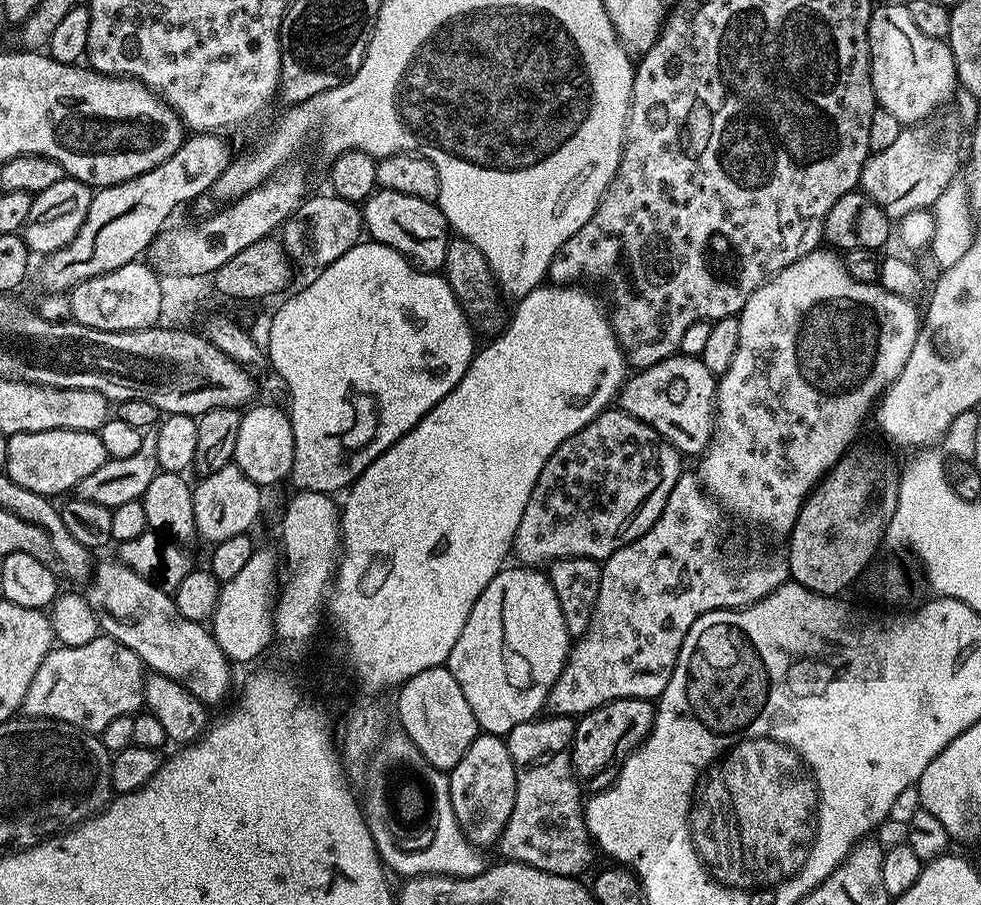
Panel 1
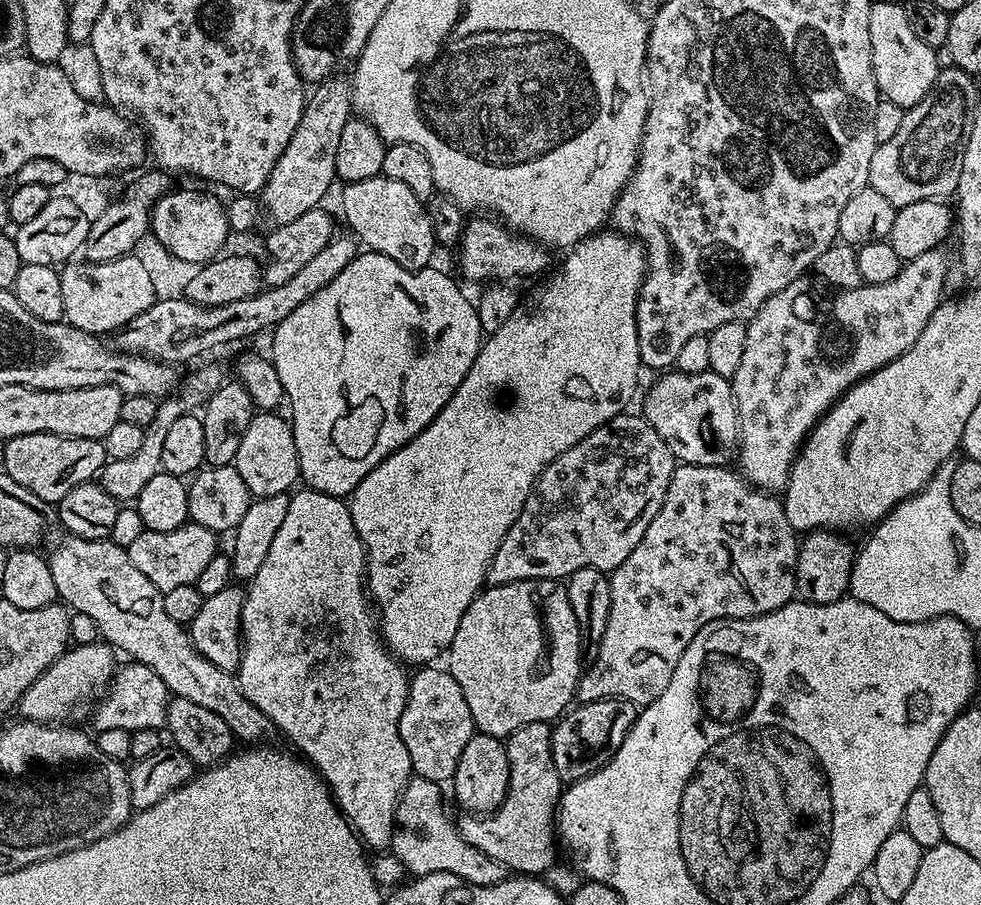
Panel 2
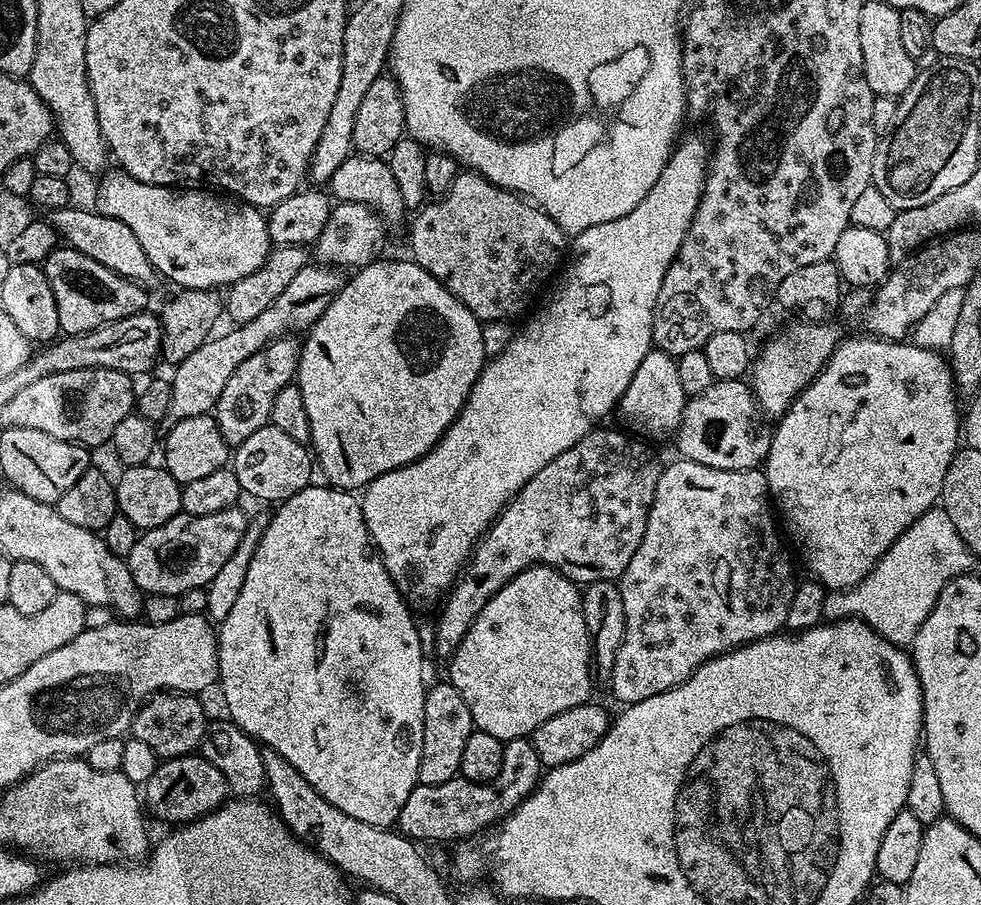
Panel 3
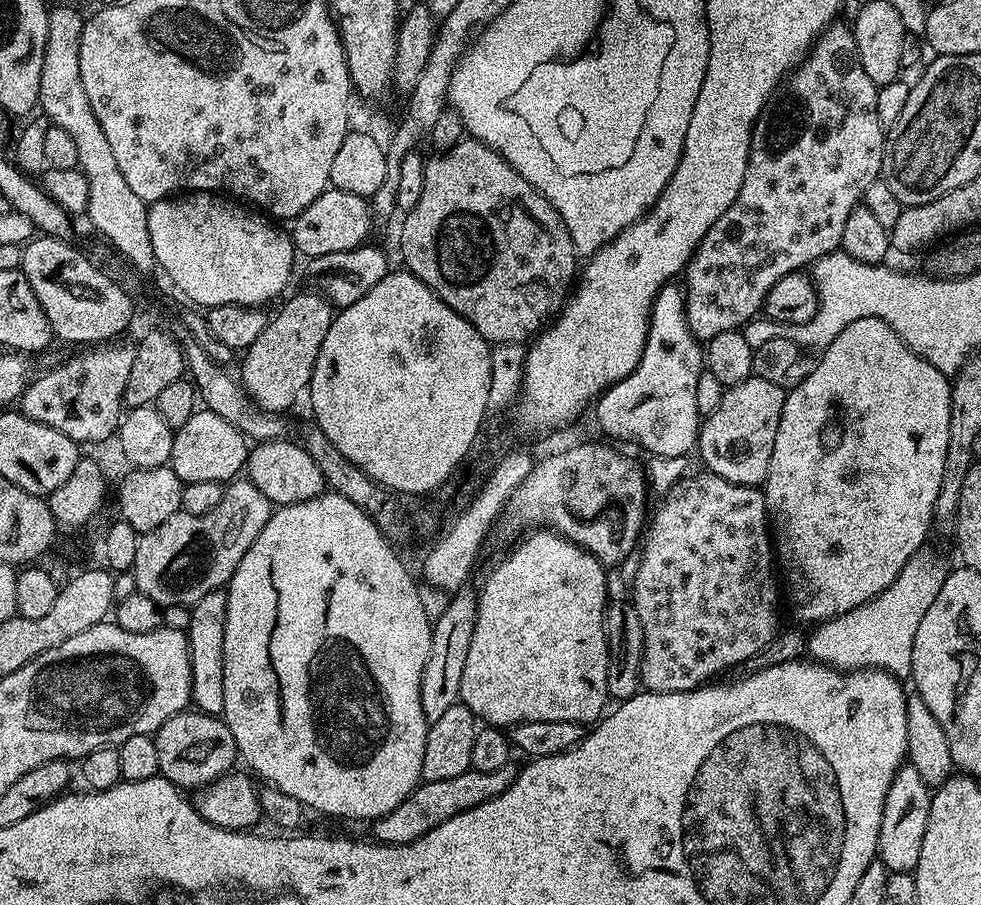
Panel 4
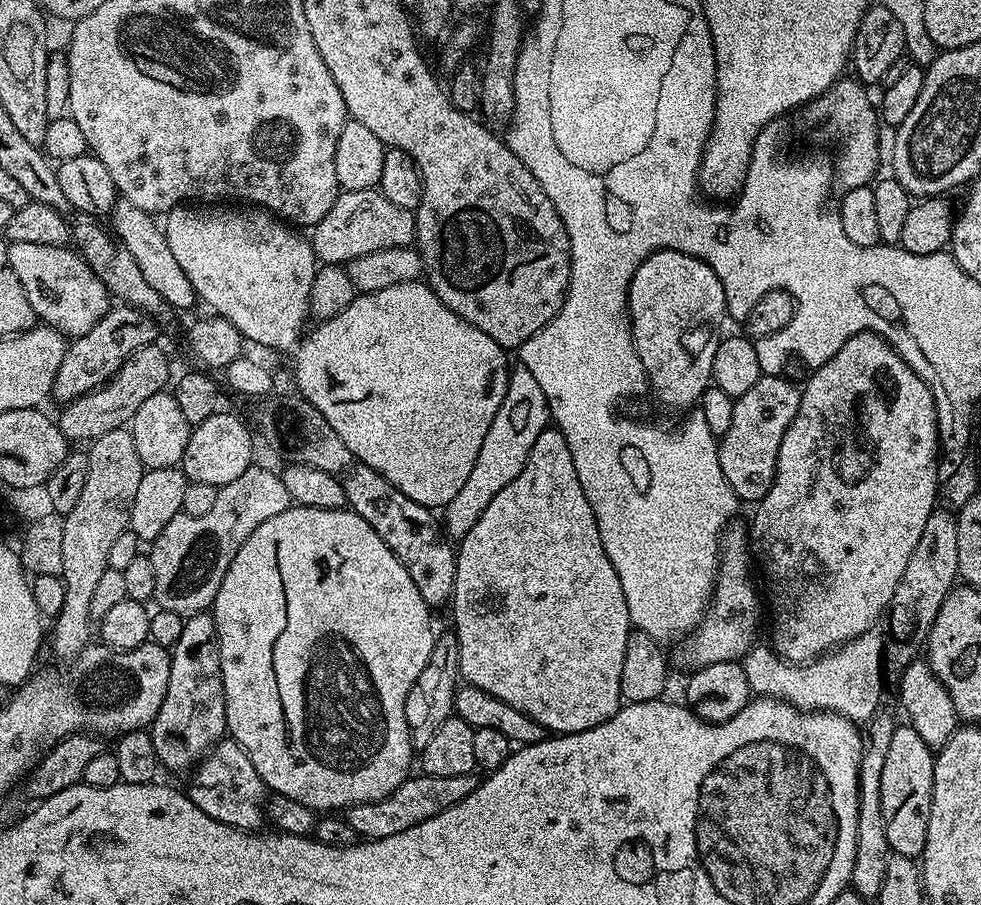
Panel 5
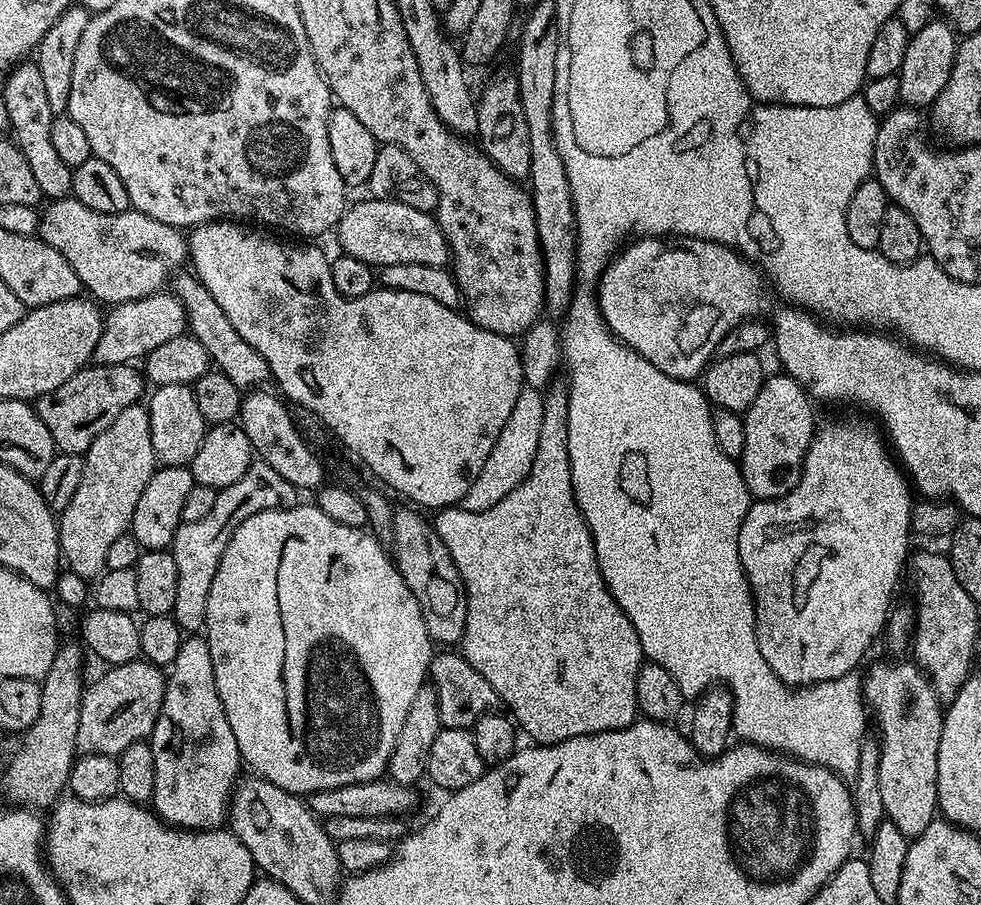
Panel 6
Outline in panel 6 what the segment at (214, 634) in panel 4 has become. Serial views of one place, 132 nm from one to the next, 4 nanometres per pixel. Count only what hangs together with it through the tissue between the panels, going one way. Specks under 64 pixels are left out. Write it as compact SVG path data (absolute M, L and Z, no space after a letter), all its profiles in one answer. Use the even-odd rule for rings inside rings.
M203 635L185 638L180 643L178 658L167 669L162 710L150 743L154 750L154 794L150 804L156 815L173 828L221 827L228 814L232 790L241 775L242 761L222 698L218 698L214 662Z

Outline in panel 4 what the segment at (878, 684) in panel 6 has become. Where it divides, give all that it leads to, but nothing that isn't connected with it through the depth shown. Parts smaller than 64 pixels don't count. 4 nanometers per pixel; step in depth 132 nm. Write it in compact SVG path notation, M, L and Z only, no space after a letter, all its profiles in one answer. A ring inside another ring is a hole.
M905 763L894 774L894 782L890 782L886 806L882 810L878 849L878 859L885 864L889 873L915 873L918 857L922 854L922 838L926 838L926 822L930 818L932 793L933 789L929 788L926 782L922 782L918 770L914 770L910 763Z

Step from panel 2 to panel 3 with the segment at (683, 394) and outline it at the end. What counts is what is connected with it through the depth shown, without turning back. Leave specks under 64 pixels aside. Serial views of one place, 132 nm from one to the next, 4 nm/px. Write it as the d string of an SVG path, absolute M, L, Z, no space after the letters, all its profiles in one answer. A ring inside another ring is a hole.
M713 379L702 394L691 397L684 405L684 413L680 419L680 427L674 433L676 444L680 447L679 455L685 460L693 460L702 466L714 466L718 470L746 470L760 468L768 459L768 451L772 445L772 432L760 432L756 425L758 405L751 387L743 379L718 380Z

